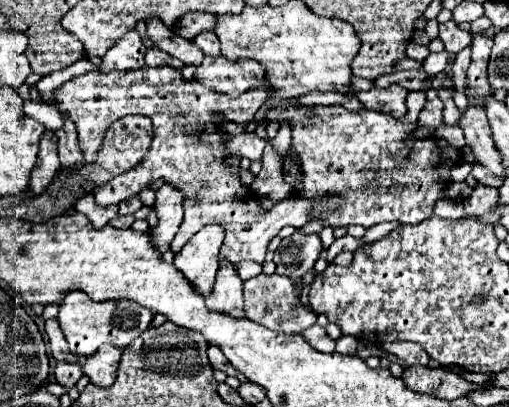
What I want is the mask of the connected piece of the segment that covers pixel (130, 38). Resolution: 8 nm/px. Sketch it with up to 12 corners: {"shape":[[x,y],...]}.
{"shape":[[127,31],[105,55],[99,71],[143,67],[145,43]]}

